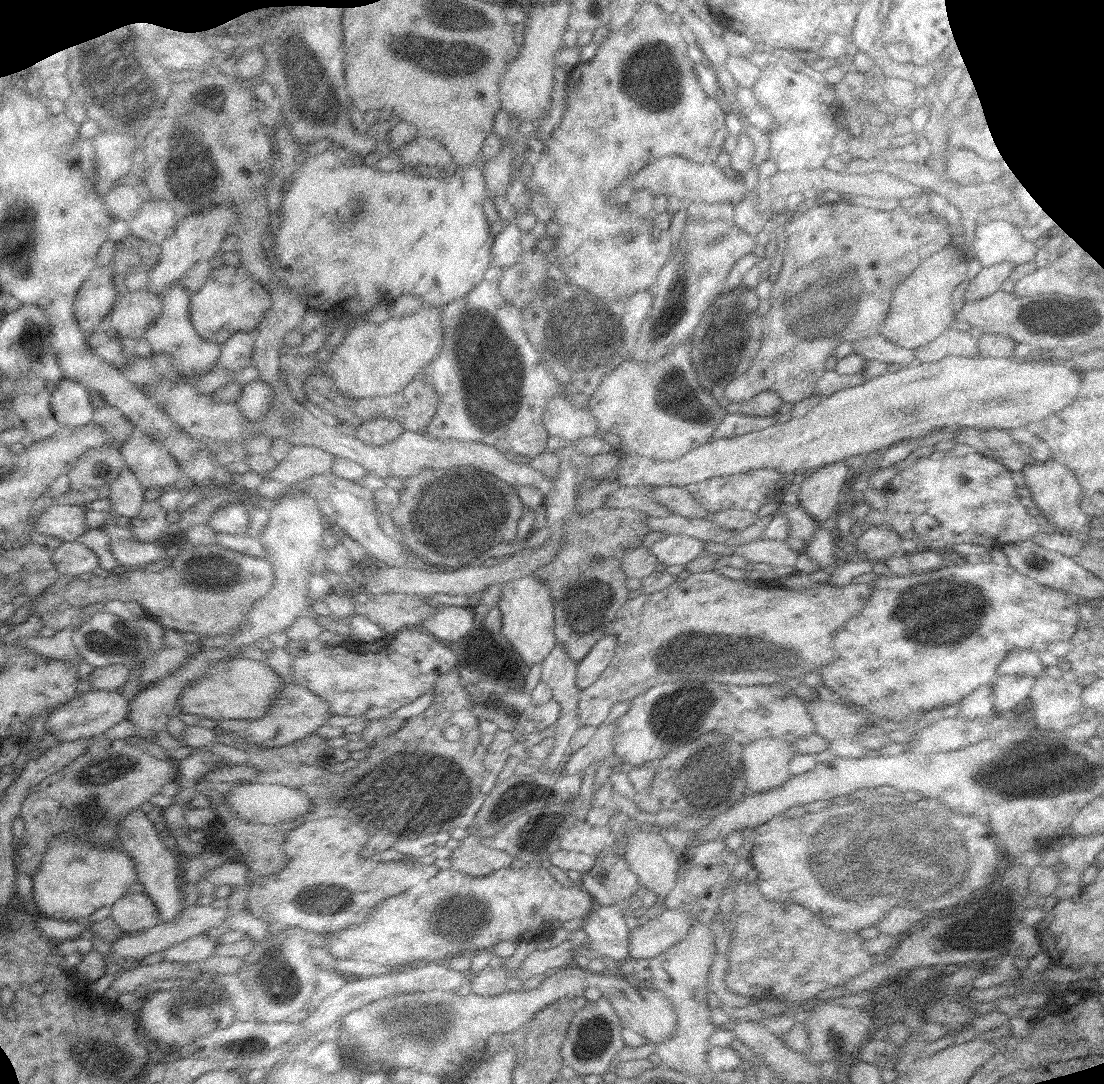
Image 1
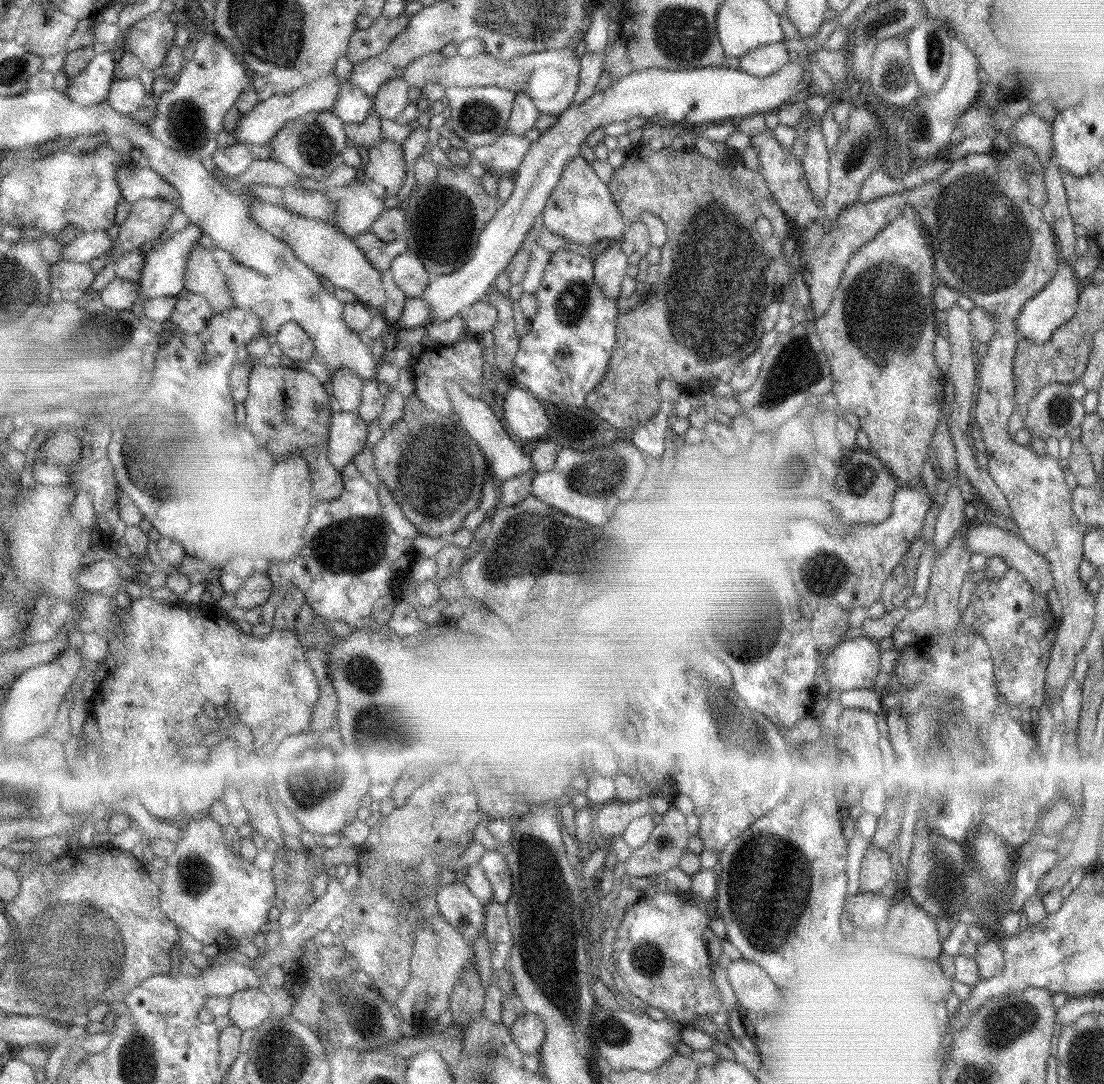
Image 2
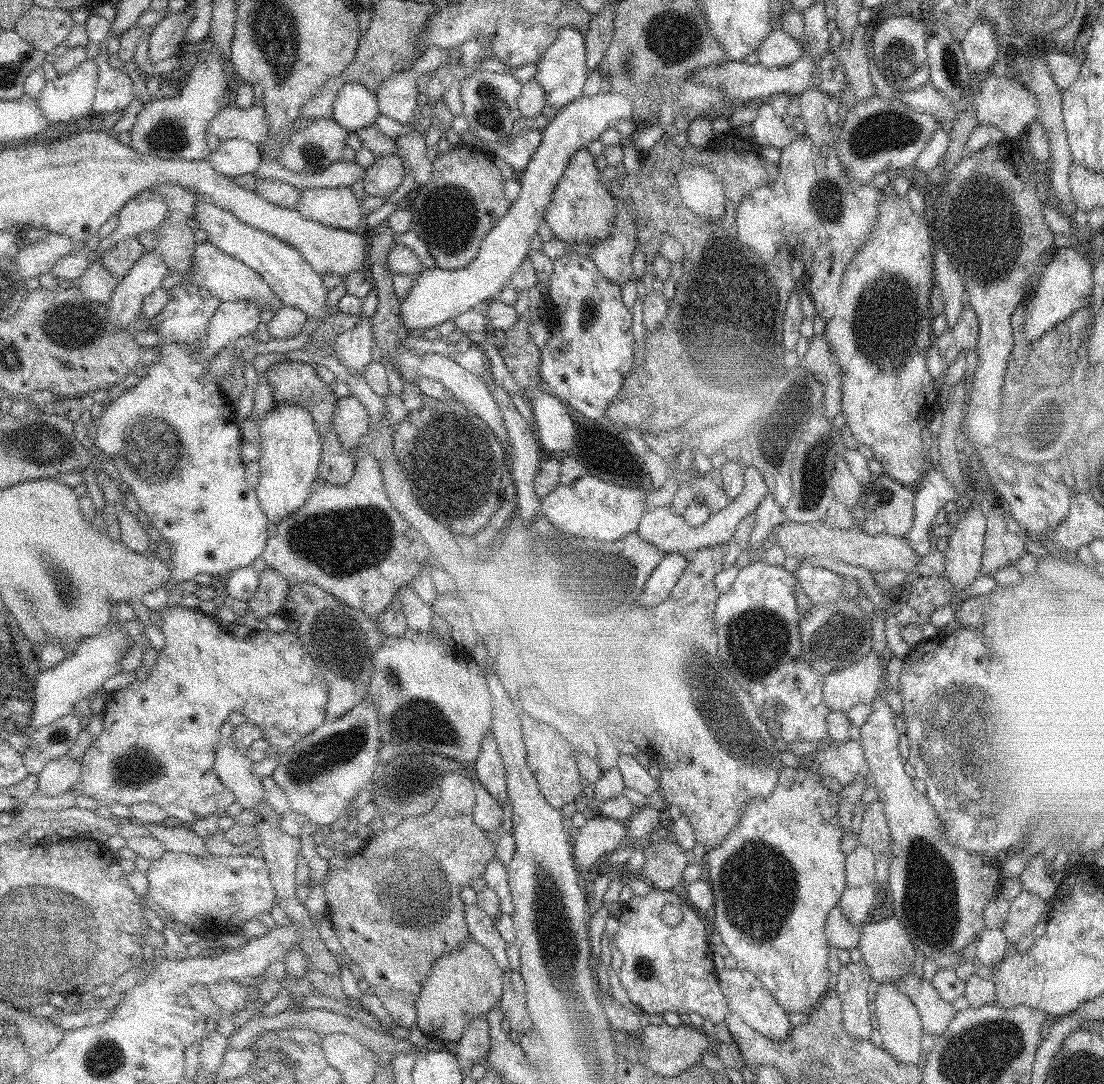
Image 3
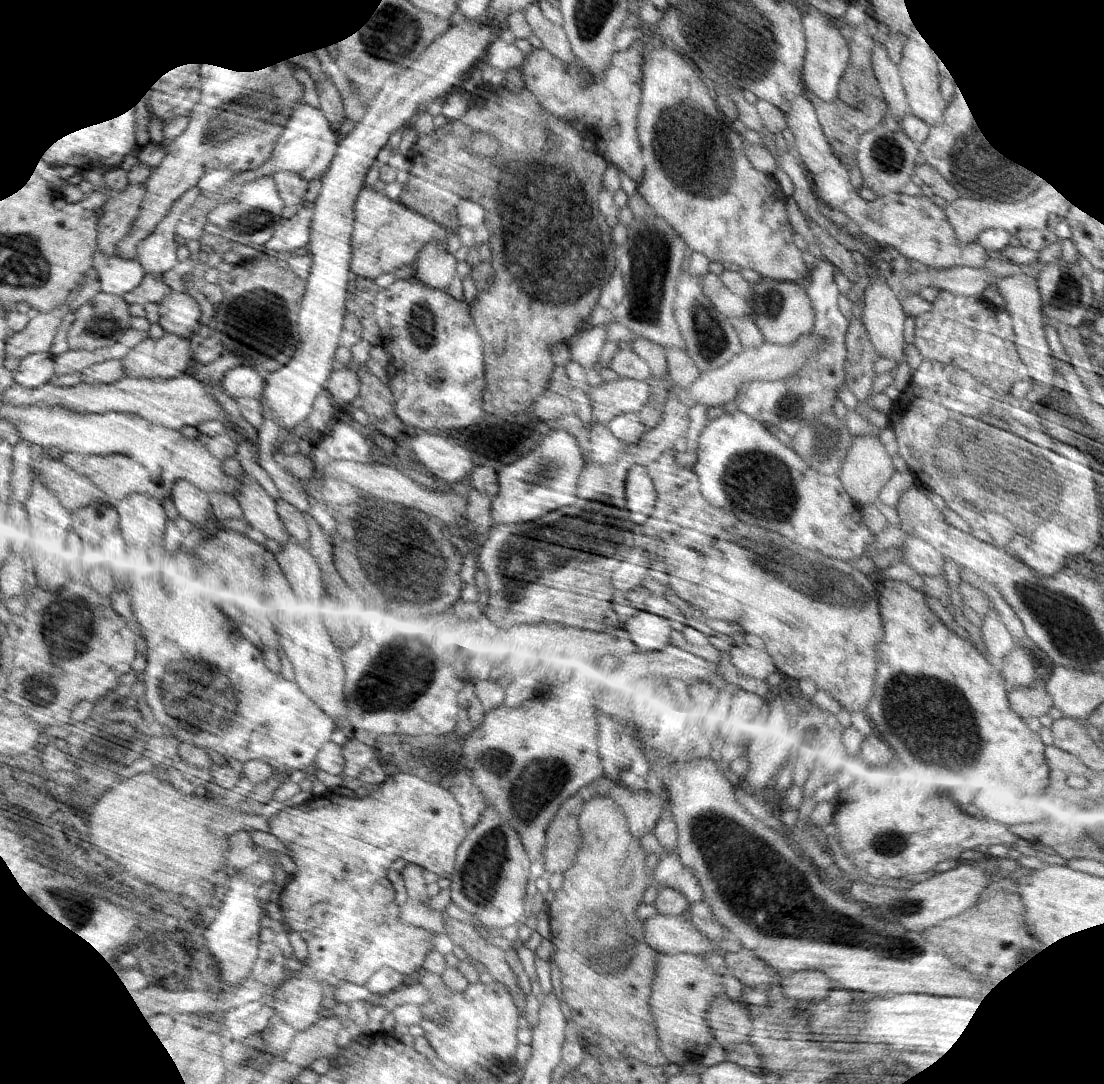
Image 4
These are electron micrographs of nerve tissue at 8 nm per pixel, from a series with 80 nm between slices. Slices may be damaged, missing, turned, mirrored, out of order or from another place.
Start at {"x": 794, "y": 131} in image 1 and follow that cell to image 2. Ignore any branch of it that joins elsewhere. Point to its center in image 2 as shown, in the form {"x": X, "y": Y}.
{"x": 208, "y": 890}

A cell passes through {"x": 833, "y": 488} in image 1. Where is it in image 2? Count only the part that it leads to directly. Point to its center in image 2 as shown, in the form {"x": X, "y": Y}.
{"x": 613, "y": 820}

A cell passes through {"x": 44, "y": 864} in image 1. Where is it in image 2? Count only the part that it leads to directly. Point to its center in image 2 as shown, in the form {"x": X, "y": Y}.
{"x": 746, "y": 22}

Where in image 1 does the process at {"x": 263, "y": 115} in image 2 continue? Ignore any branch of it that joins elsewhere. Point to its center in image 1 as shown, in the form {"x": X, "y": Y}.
{"x": 33, "y": 402}

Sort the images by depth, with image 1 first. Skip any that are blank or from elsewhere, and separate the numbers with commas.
1, 3, 4, 2

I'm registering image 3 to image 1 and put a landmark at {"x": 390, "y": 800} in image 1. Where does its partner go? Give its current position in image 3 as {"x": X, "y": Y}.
{"x": 734, "y": 303}

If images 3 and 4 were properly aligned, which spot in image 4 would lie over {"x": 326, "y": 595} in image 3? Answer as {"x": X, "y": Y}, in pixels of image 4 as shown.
{"x": 405, "y": 733}

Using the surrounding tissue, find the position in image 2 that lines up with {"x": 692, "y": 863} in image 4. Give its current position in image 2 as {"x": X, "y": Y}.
{"x": 511, "y": 873}

